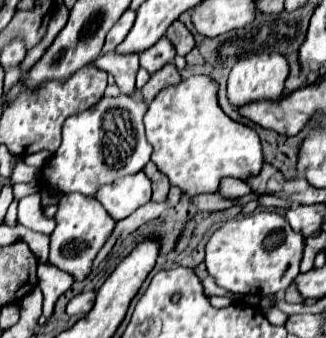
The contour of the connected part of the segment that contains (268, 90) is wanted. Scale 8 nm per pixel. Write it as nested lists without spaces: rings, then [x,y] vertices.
[[[260,52],[242,58],[228,76],[228,100],[234,108],[256,100],[276,100],[282,96],[288,74],[290,66],[282,54]]]

